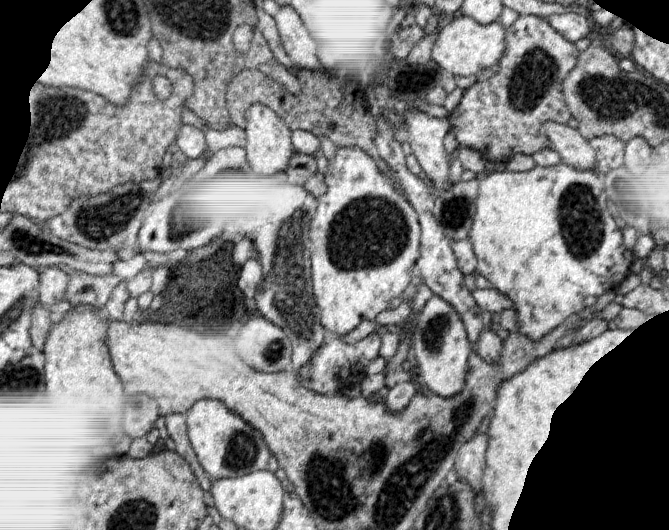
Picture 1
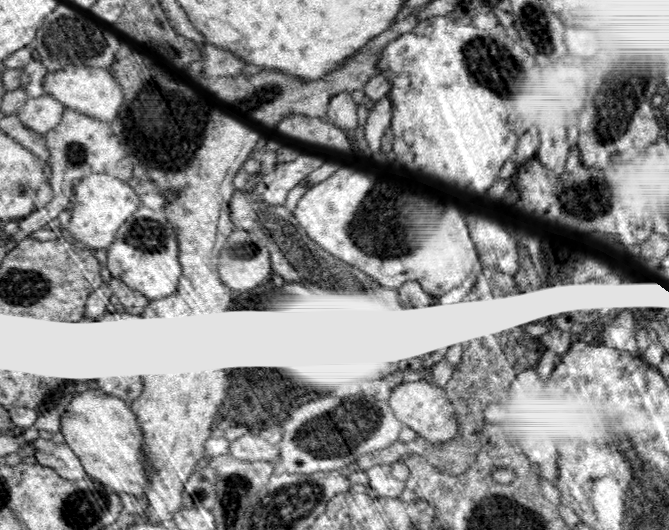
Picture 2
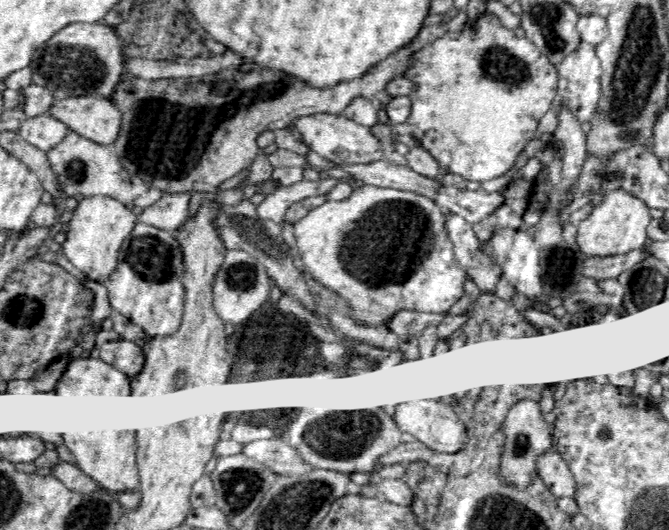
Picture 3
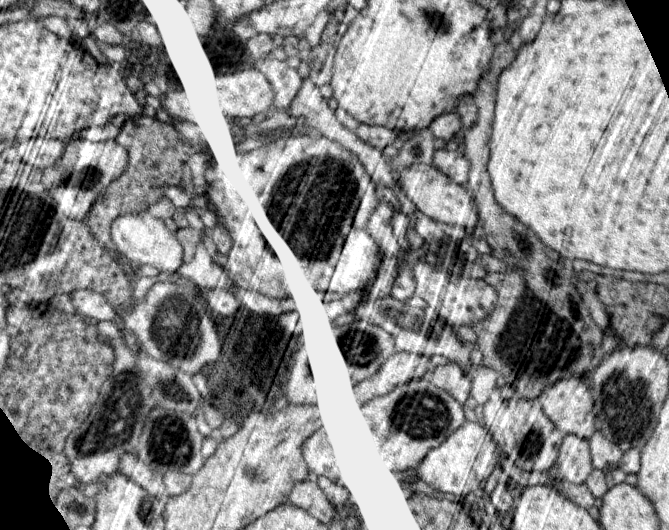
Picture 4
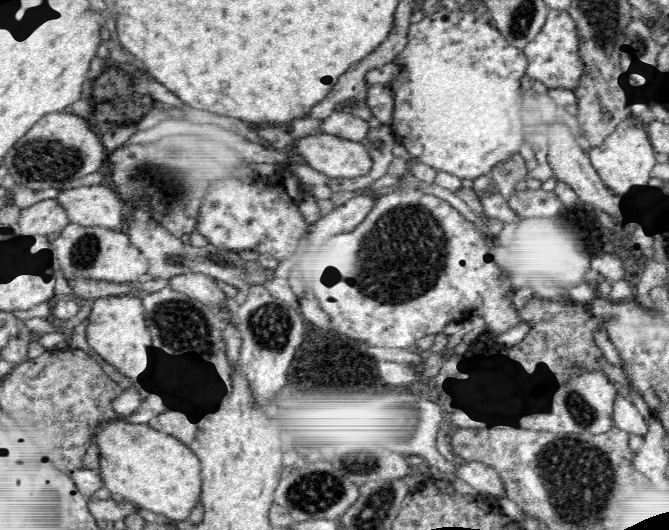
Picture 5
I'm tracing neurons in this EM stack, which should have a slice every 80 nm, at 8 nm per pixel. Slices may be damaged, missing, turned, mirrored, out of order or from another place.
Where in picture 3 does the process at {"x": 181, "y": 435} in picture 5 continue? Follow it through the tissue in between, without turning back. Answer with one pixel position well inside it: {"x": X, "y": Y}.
{"x": 122, "y": 354}

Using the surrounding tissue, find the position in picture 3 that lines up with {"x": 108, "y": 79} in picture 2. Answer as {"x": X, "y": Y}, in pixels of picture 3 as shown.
{"x": 98, "y": 101}

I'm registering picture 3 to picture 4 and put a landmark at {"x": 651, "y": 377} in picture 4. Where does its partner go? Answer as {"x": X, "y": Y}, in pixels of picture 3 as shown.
{"x": 92, "y": 45}

